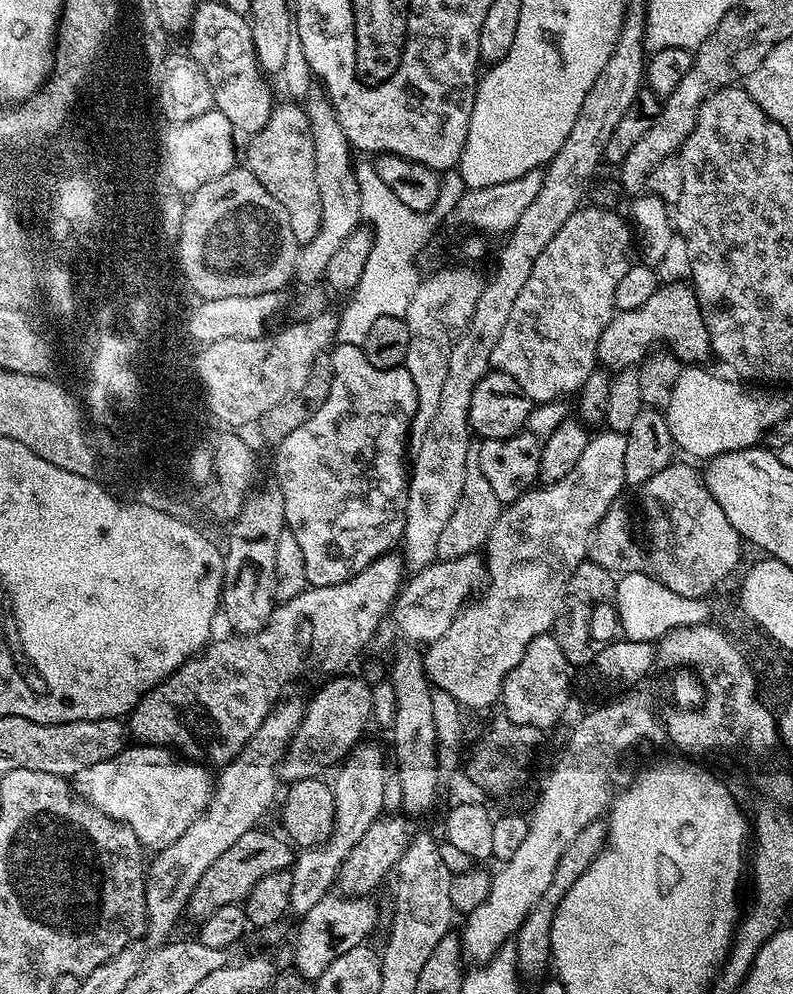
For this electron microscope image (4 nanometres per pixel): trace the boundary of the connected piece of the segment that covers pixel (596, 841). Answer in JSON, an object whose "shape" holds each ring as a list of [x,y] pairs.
{"shape":[[[601,818],[582,826],[582,830],[575,838],[570,838],[570,846],[562,850],[562,858],[558,858],[558,866],[554,866],[554,878],[550,878],[550,886],[546,886],[546,894],[528,912],[522,926],[516,931],[514,943],[516,946],[516,967],[525,977],[540,976],[550,968],[550,930],[556,907],[562,902],[562,898],[568,893],[568,885],[578,882],[582,874],[594,862],[594,858],[604,849],[608,843],[608,821]]]}

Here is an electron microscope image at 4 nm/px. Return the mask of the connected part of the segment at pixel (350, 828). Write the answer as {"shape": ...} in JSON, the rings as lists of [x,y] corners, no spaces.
{"shape":[[[365,742],[356,744],[344,759],[335,765],[335,772],[334,778],[330,780],[335,806],[332,833],[324,843],[317,844],[314,848],[303,849],[293,859],[290,869],[292,881],[288,907],[293,913],[296,911],[297,917],[304,916],[306,910],[310,910],[323,896],[333,891],[343,860],[356,846],[356,842],[362,838],[364,832],[384,812],[382,790],[386,773],[384,773],[384,756],[380,753],[378,745],[365,744]]]}

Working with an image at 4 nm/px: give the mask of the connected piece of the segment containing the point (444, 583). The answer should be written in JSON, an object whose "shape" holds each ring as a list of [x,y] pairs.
{"shape":[[[476,554],[453,560],[437,559],[430,567],[409,575],[400,589],[400,595],[392,602],[390,622],[392,620],[393,630],[404,642],[418,640],[422,646],[442,638],[469,597],[481,587],[485,576],[485,561]]]}

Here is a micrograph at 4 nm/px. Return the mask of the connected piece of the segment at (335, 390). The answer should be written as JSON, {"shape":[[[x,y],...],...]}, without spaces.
{"shape":[[[336,344],[331,349],[332,385],[318,410],[305,424],[298,425],[284,435],[284,439],[275,445],[276,448],[276,480],[278,491],[284,503],[284,523],[287,531],[298,538],[298,547],[302,550],[302,562],[306,562],[306,578],[313,588],[340,584],[354,572],[393,551],[401,543],[404,534],[404,507],[408,501],[408,476],[406,475],[406,456],[404,460],[404,443],[410,440],[409,432],[412,417],[416,415],[416,391],[410,374],[404,367],[375,368],[370,366],[363,347],[359,344]]]}

